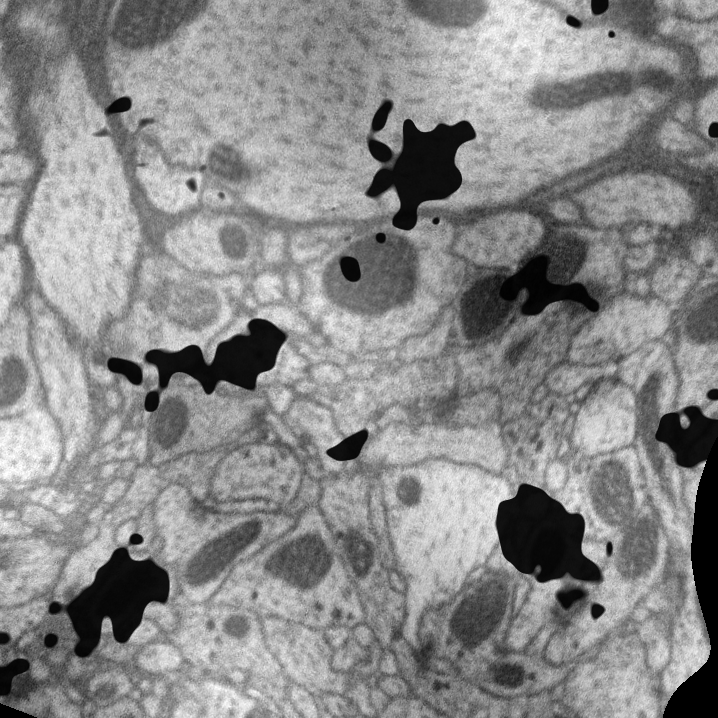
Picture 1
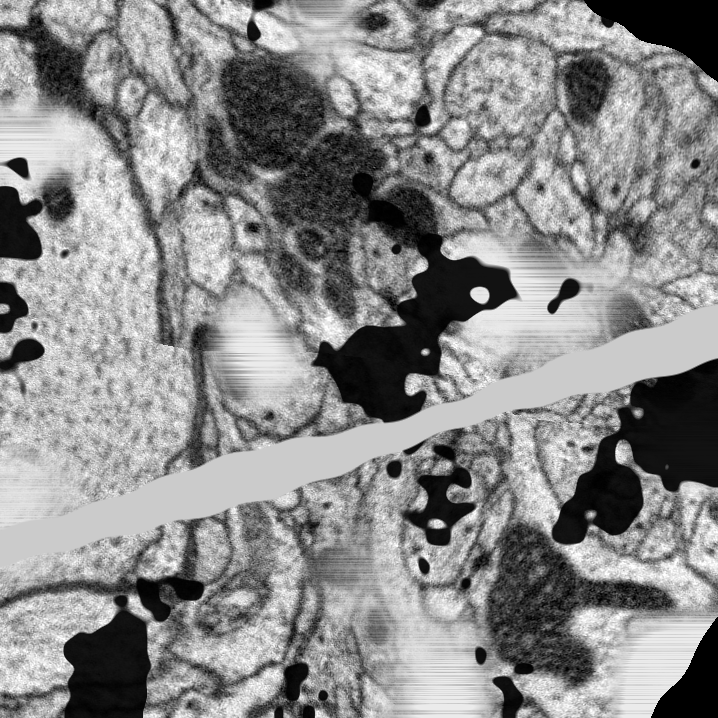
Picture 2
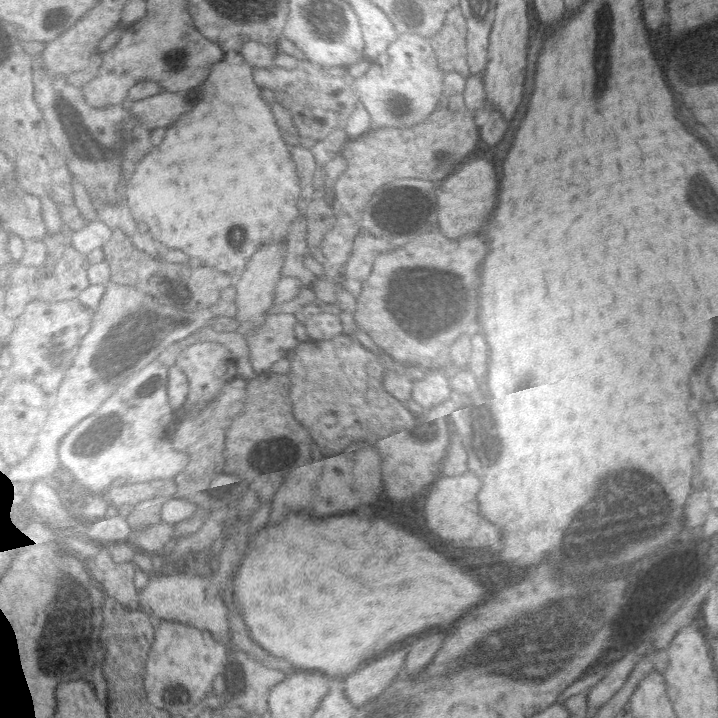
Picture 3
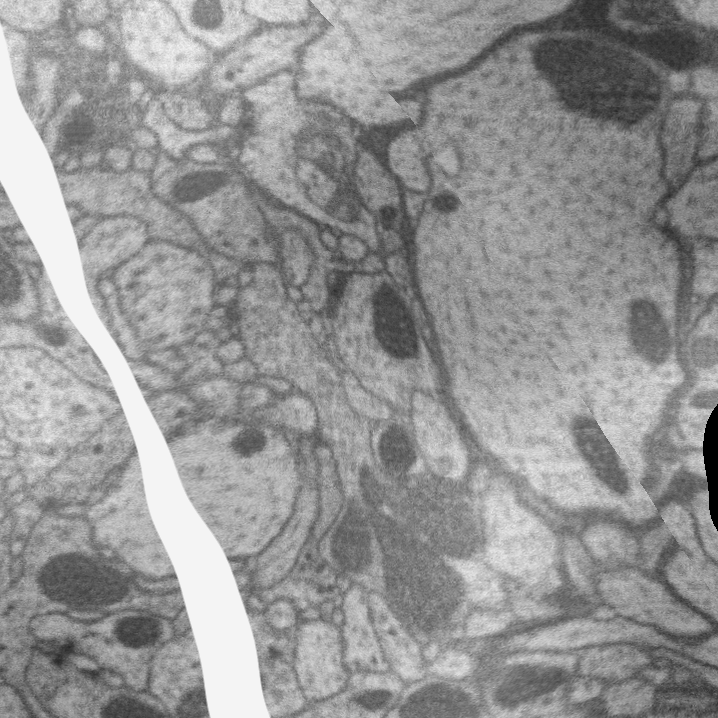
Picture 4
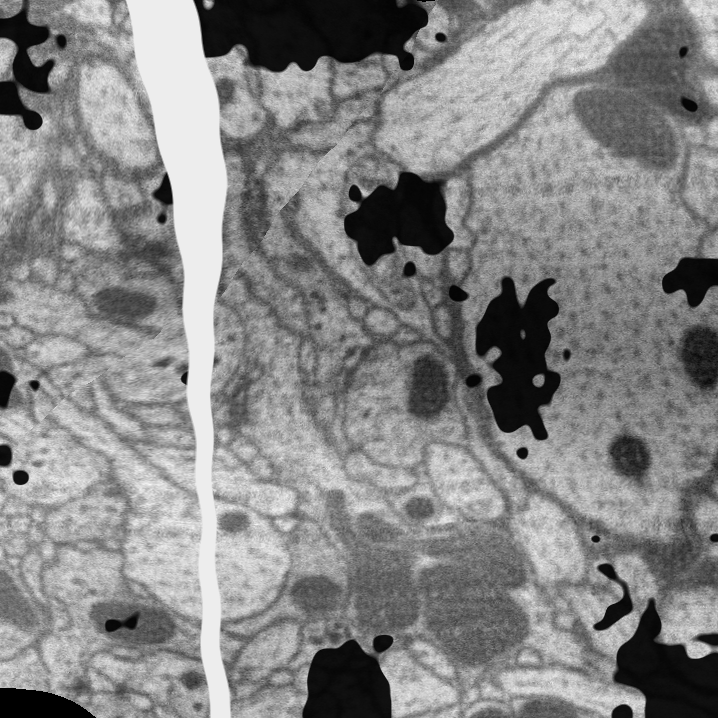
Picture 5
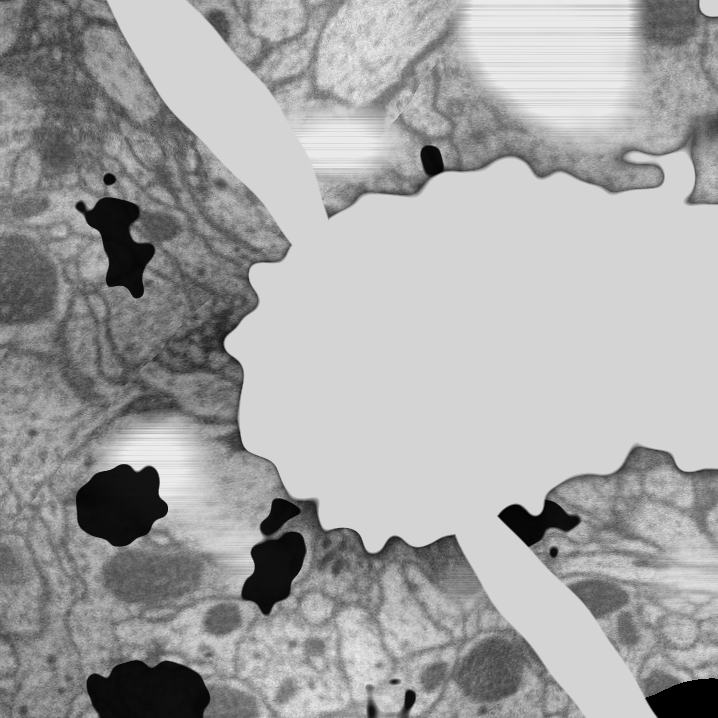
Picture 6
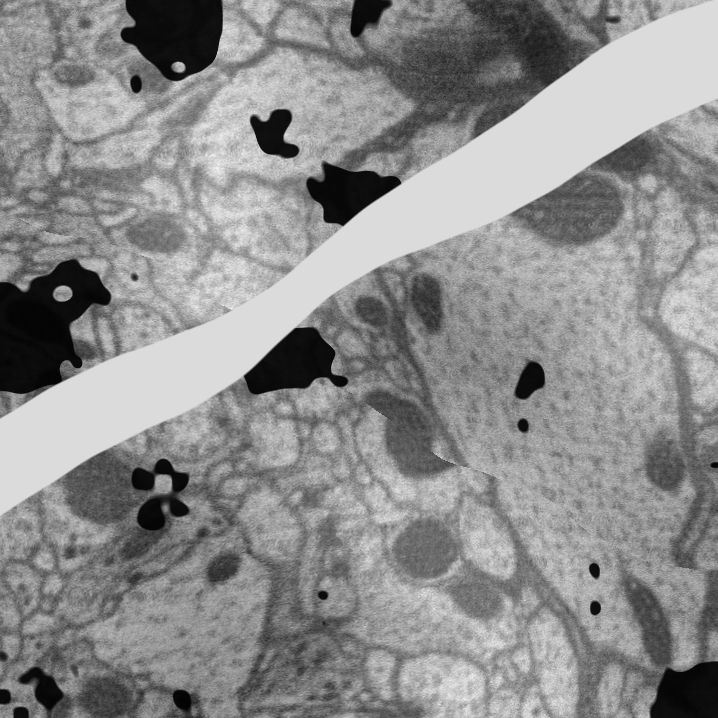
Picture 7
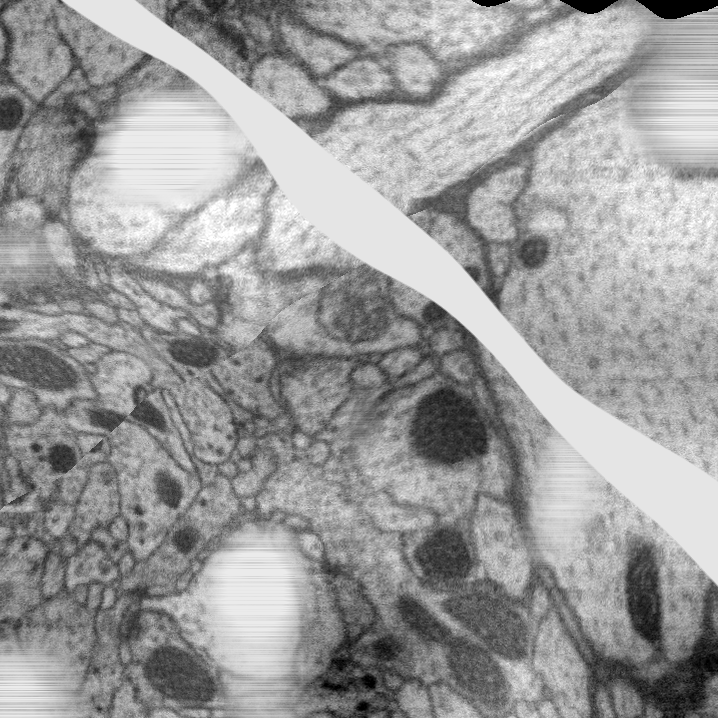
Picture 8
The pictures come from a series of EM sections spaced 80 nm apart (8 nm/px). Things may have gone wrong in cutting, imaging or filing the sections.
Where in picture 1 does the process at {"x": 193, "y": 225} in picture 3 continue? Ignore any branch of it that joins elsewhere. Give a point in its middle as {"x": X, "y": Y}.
{"x": 441, "y": 520}

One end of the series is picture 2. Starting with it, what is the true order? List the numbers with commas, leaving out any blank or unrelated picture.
2, 5, 6, 4, 8, 1, 7, 3

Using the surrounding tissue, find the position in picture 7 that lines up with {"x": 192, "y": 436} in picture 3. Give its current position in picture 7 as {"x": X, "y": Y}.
{"x": 117, "y": 285}

